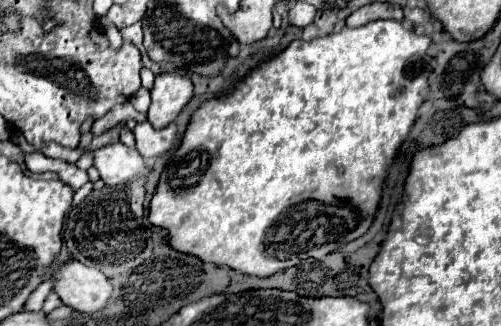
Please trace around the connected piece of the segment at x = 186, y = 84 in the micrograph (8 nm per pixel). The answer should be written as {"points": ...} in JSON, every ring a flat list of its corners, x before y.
{"points":[[163,72,155,76,147,120,153,124,153,128,165,128,179,116,191,96,193,82,187,76,177,72]]}

